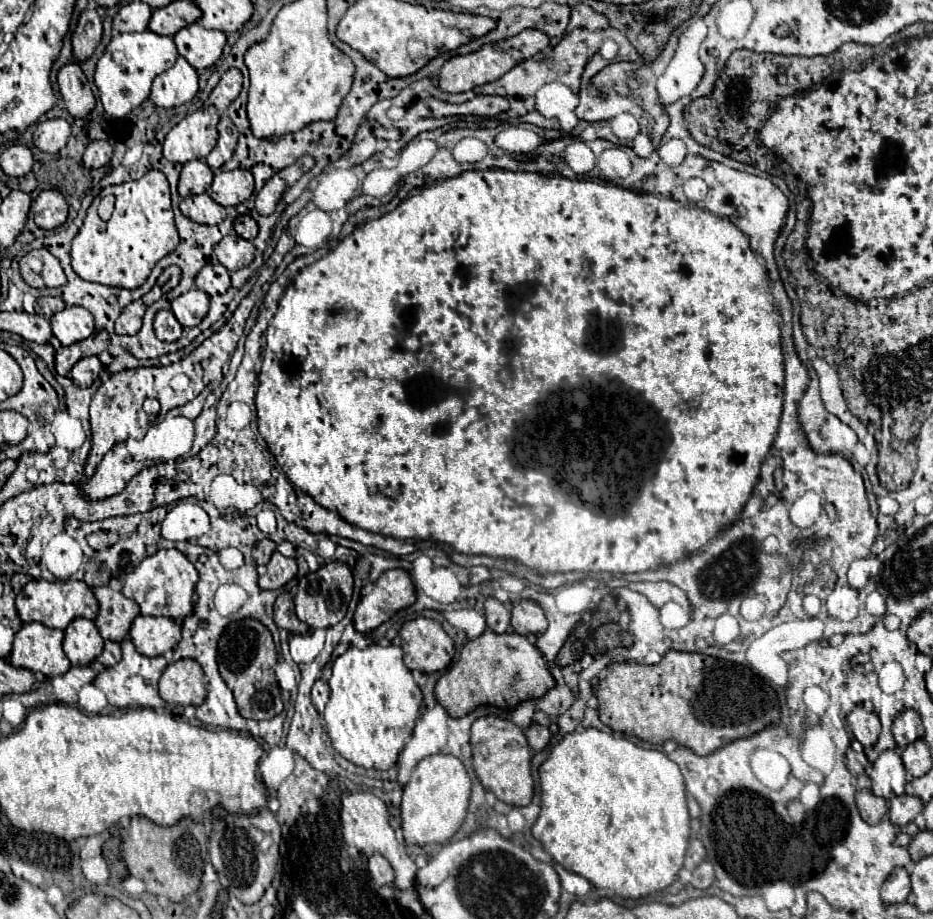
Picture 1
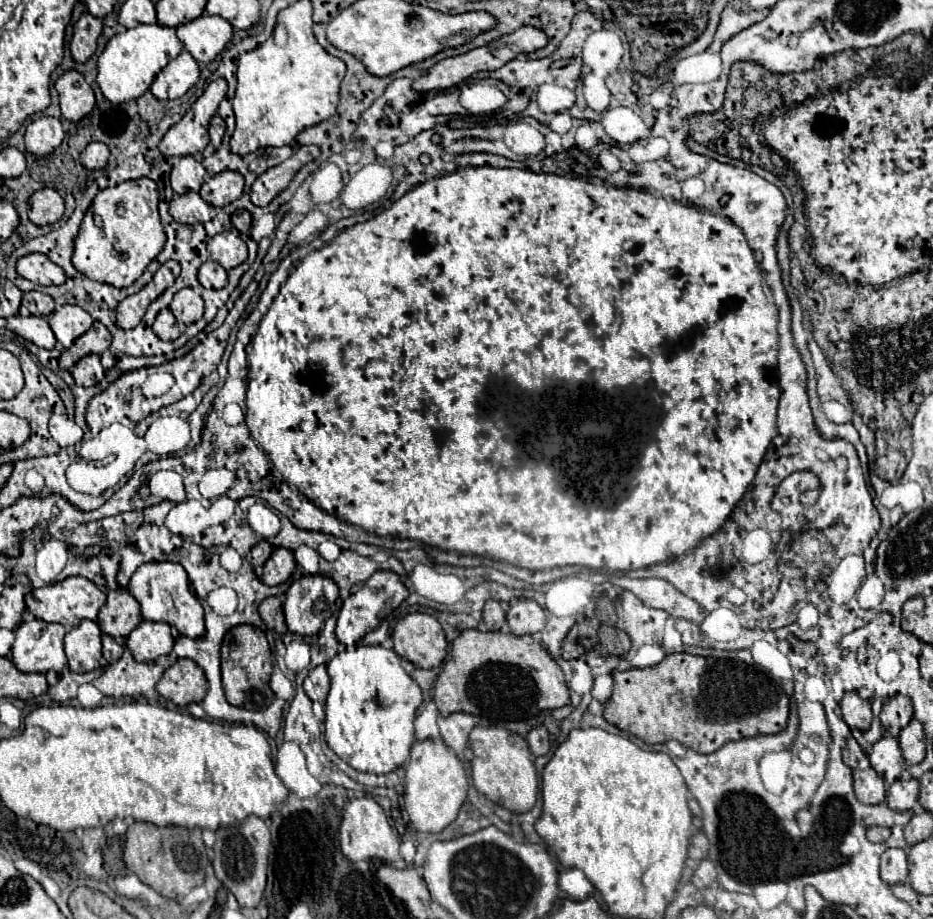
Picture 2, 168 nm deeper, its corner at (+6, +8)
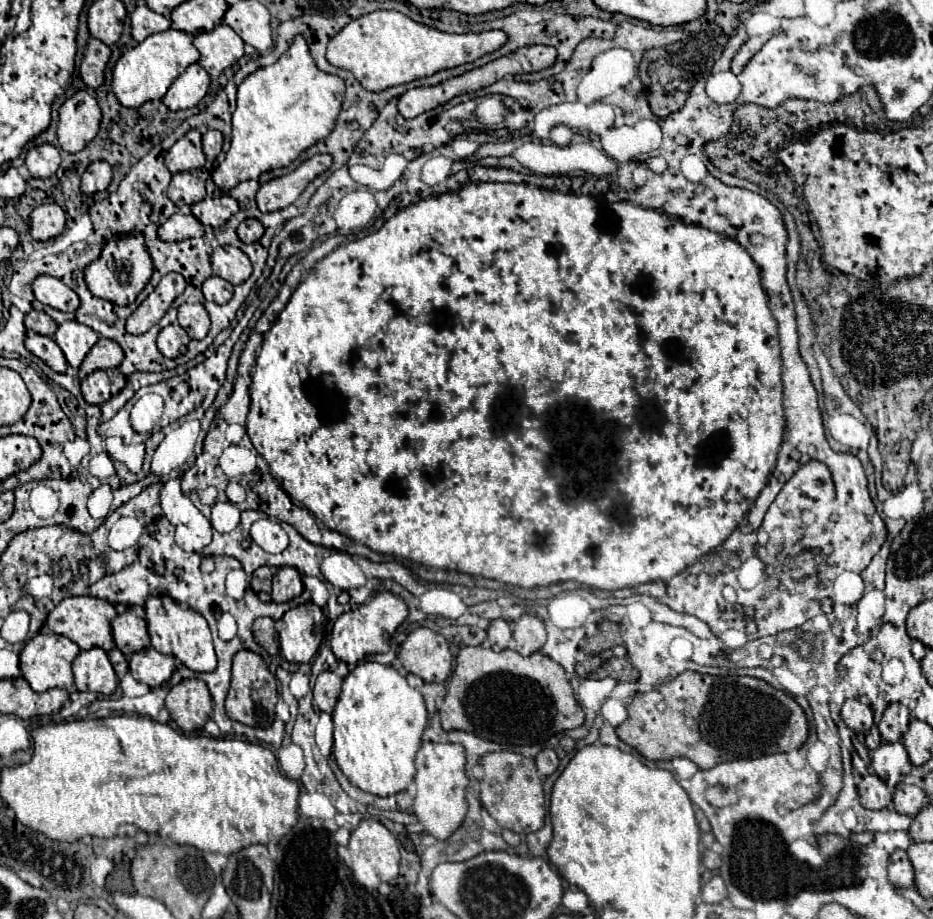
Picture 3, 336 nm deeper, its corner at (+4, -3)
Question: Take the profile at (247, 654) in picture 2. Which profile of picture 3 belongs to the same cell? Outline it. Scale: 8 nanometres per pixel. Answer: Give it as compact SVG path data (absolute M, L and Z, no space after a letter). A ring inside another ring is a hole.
M239 650L233 656L233 674L231 674L231 688L225 700L227 716L231 720L237 720L247 726L269 726L275 718L275 704L279 700L277 694L277 678L269 672L265 660L251 652L251 650ZM263 682L263 686L259 686Z

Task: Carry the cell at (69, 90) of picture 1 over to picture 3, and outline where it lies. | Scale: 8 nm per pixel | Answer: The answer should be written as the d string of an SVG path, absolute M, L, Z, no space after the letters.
M85 90L75 92L59 108L59 146L67 152L79 152L99 132L101 108Z

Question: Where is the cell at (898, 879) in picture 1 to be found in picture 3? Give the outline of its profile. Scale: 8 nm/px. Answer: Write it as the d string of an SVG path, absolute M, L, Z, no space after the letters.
M895 850L889 856L889 882L897 888L911 888L913 886L913 866L907 858L905 850Z

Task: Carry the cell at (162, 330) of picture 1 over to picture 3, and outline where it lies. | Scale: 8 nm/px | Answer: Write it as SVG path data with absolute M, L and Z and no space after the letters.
M169 324L157 336L157 348L165 358L177 358L187 352L189 336L179 324Z

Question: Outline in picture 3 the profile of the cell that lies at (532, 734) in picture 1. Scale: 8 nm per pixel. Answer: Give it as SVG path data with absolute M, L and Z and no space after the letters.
M545 748L545 750L541 750L541 752L535 756L535 764L537 764L537 768L539 768L541 774L549 776L549 774L553 774L553 772L557 770L559 758L557 758L557 754L555 754L551 748Z

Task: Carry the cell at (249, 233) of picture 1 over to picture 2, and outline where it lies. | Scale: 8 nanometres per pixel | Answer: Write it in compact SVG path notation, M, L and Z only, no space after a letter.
M245 209L243 211L235 211L231 221L233 221L233 225L235 225L235 229L239 233L247 233L247 229L251 227L251 213L245 211Z

